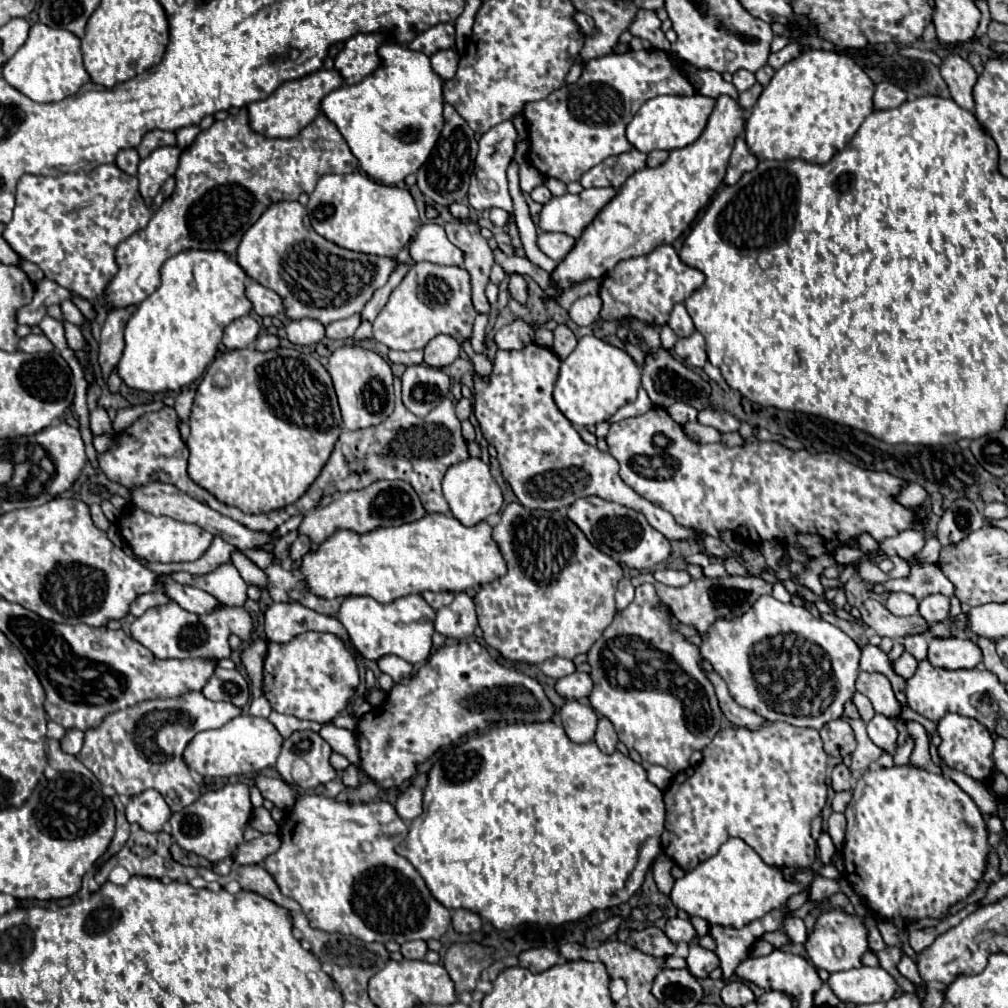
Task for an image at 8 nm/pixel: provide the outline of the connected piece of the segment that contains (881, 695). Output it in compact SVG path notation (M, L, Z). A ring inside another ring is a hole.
M859 670L855 688L857 688L857 692L861 692L863 696L867 696L871 700L875 712L885 714L891 720L899 720L903 706L895 698L889 680L883 674L869 674L869 672Z

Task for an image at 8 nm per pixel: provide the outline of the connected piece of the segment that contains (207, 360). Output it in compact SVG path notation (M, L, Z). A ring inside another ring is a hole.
M185 250L183 254L175 254L171 256L163 268L161 268L161 286L151 294L147 296L139 306L137 306L137 312L129 318L127 322L127 328L125 328L125 352L123 352L123 358L119 360L117 368L119 368L119 376L121 380L129 386L129 388L135 388L135 390L143 390L143 392L179 392L183 386L191 384L193 380L197 380L205 368L211 364L211 360L215 358L217 354L217 346L221 342L221 336L223 336L223 330L227 324L231 324L235 318L241 318L245 314L249 314L253 310L249 298L245 296L245 286L247 286L247 272L239 266L239 262L235 258L231 258L229 254L223 254L221 250Z

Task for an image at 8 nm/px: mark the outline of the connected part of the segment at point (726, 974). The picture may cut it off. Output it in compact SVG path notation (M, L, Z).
M773 910L767 916L747 924L741 930L735 928L723 928L723 926L711 926L711 936L717 942L717 956L721 960L723 968L722 979L728 982L734 978L735 968L743 958L751 954L751 946L755 940L759 940L761 934L781 930L783 928L785 914L781 910Z

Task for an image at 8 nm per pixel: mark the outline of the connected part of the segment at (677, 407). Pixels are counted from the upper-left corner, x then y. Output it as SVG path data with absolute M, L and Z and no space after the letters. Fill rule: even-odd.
M685 402L673 404L667 412L669 412L669 416L671 416L675 422L681 424L681 426L683 426L685 422L697 420L697 410L695 410L693 406L687 406Z

